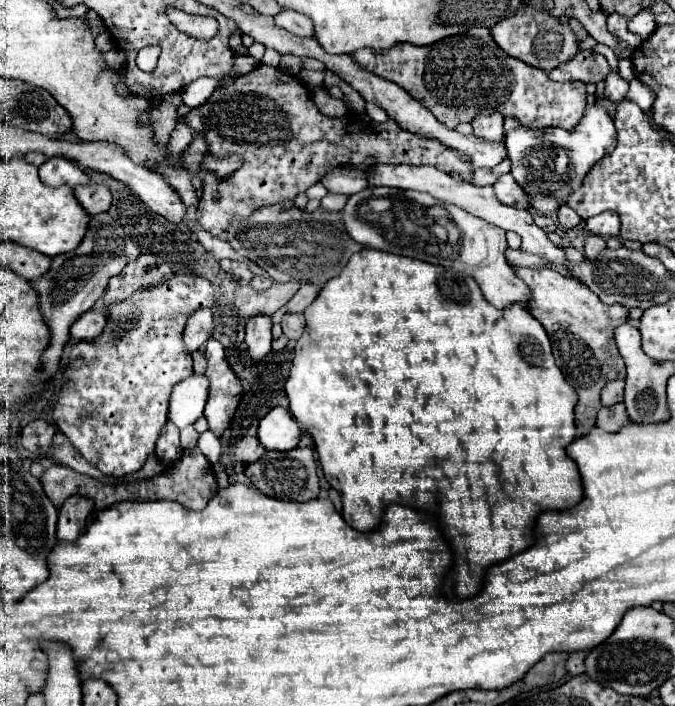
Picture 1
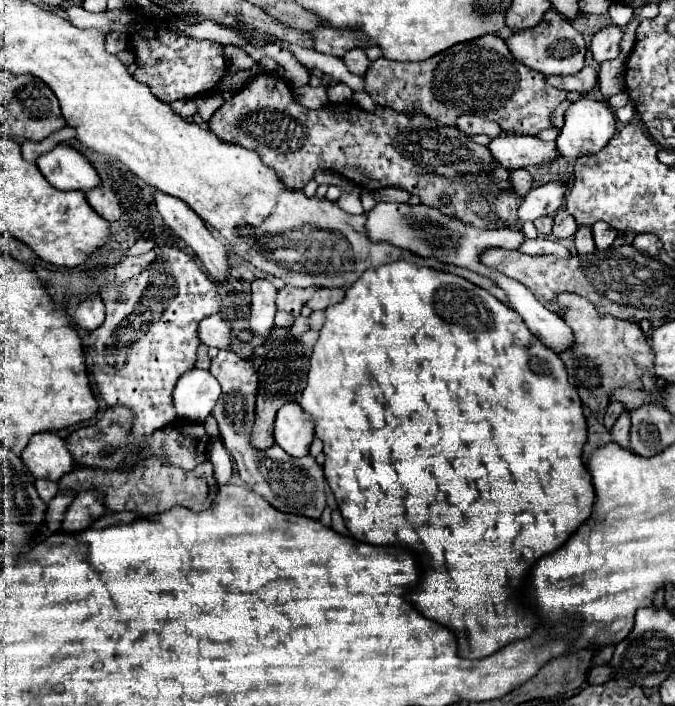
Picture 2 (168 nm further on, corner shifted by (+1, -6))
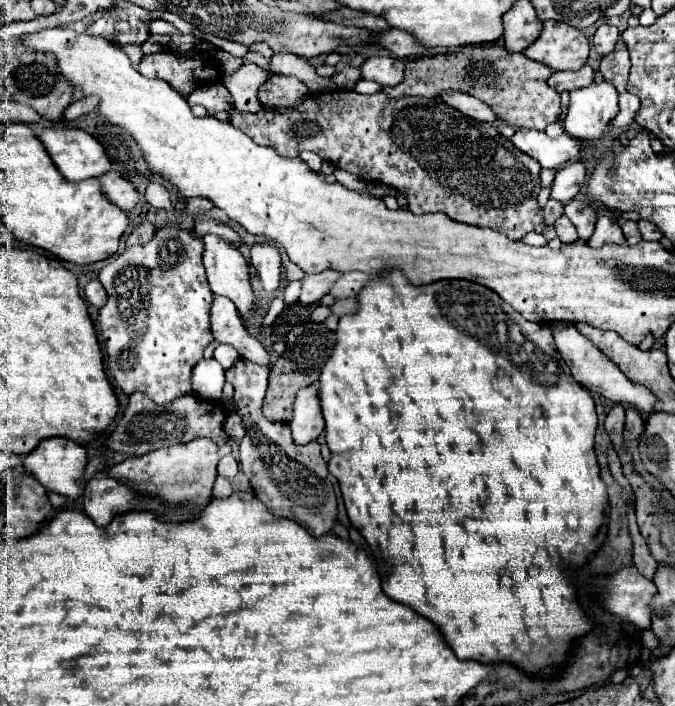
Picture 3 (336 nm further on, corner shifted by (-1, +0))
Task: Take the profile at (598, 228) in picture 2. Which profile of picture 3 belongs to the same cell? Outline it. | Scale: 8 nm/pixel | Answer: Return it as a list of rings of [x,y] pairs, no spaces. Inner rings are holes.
[[[600,217],[596,221],[596,229],[592,233],[592,237],[586,241],[590,247],[602,247],[606,243],[616,243],[616,245],[626,245],[626,239],[622,235],[620,225],[616,223],[616,219],[610,217]]]

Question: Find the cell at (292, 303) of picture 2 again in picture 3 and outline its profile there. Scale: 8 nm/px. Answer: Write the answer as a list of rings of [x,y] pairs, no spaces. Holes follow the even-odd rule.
[[[322,271],[318,275],[306,275],[302,279],[302,295],[300,295],[300,303],[310,305],[310,303],[318,303],[324,295],[330,293],[334,281],[338,281],[342,273],[338,271]]]

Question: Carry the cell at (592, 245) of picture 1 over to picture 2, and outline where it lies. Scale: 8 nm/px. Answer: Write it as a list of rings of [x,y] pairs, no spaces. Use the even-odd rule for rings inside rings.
[[[580,227],[574,235],[574,243],[576,243],[576,251],[580,255],[590,255],[596,245],[594,245],[594,239],[592,239],[592,229],[590,227]]]

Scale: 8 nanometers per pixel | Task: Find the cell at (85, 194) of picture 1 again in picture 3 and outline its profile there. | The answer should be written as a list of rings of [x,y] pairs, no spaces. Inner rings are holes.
[[[116,171],[104,173],[104,175],[100,177],[100,181],[102,181],[104,195],[106,195],[114,205],[118,205],[118,207],[124,209],[124,211],[134,209],[134,205],[138,203],[138,191],[136,191],[136,187],[134,187],[130,181],[126,181],[126,179],[124,179],[120,173],[116,173]]]

